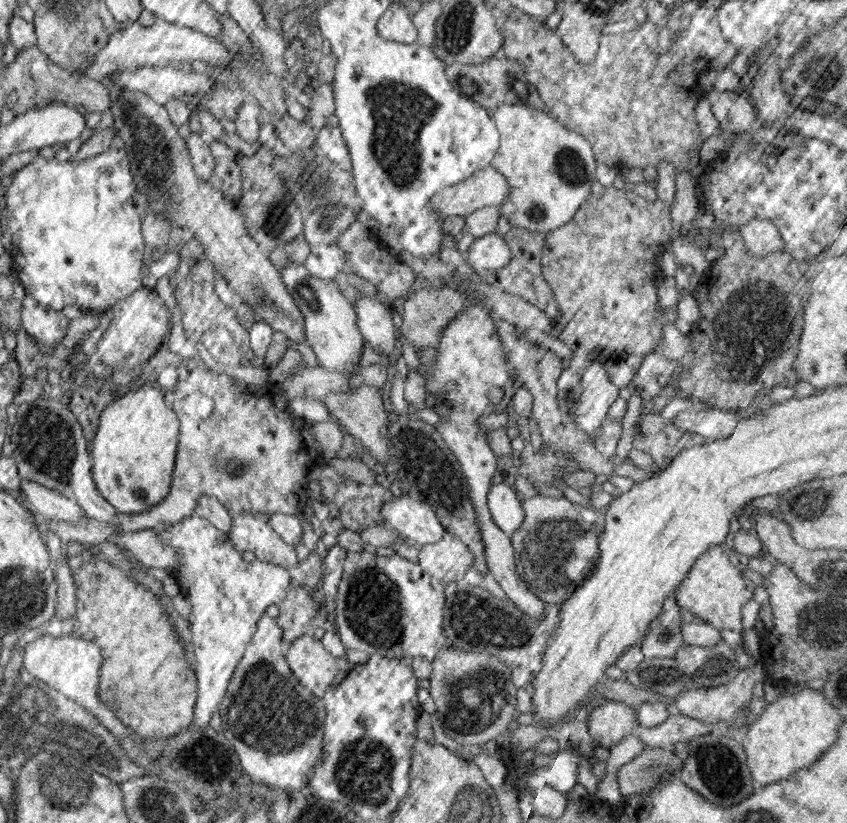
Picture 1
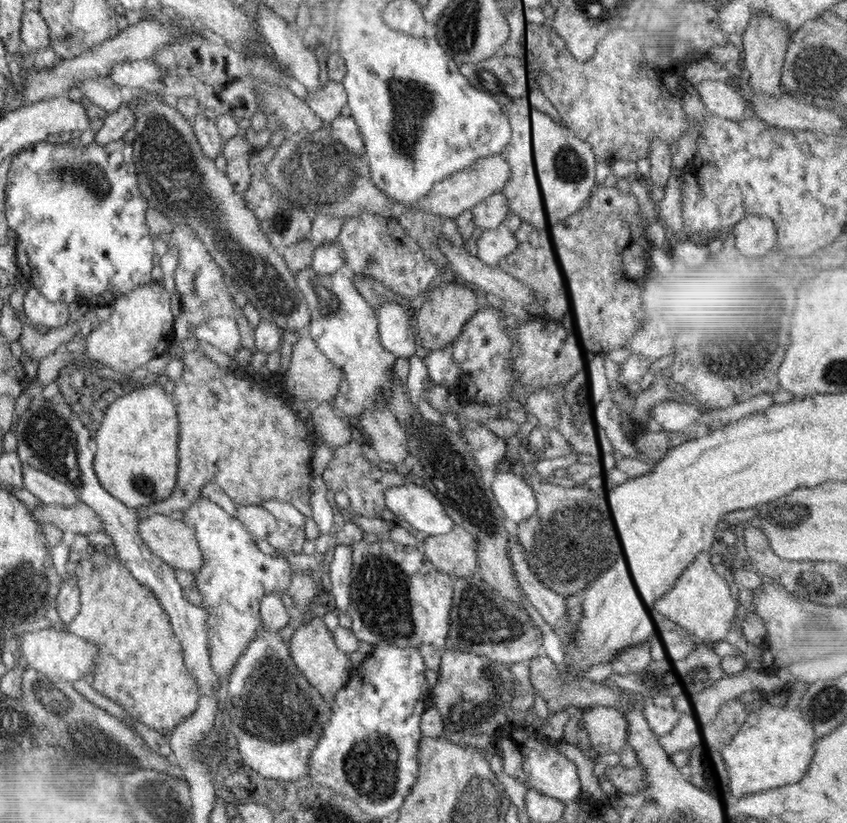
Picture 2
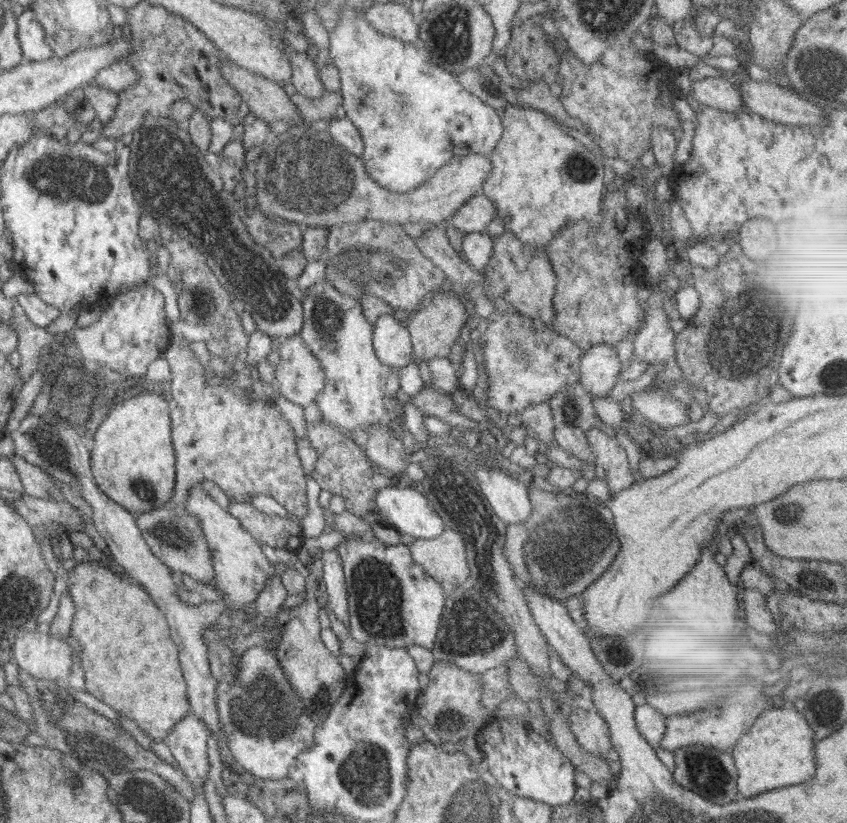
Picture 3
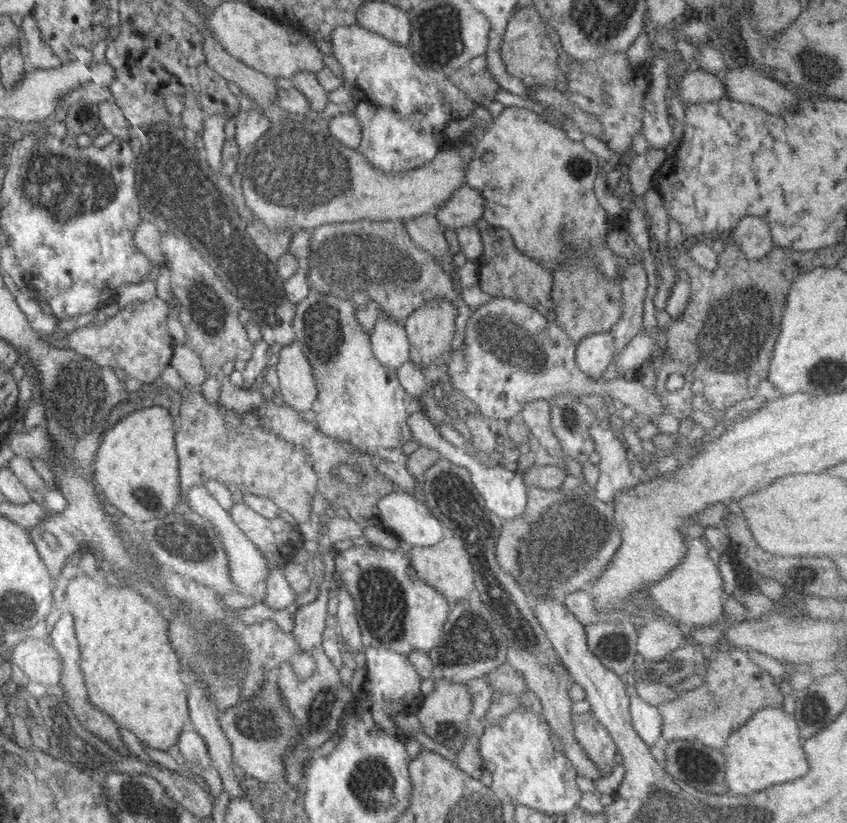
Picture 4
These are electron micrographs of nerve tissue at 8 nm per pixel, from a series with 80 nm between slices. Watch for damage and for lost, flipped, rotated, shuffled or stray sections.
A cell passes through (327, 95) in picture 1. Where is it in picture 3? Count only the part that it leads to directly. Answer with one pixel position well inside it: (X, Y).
(312, 109)

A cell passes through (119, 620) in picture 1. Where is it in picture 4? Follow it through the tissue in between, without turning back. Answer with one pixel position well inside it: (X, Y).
(131, 671)

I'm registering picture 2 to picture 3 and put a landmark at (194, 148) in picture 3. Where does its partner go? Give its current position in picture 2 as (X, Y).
(199, 147)

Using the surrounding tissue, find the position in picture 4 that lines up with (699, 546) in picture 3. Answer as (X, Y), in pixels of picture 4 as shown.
(694, 540)

